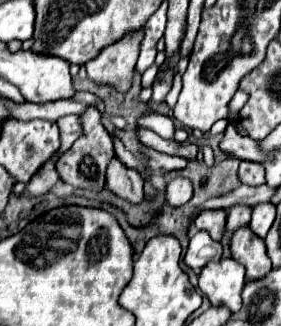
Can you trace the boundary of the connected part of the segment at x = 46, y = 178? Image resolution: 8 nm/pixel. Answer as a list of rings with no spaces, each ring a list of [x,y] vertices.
[[[48,160],[42,168],[40,174],[36,174],[36,178],[32,178],[32,182],[26,184],[26,192],[30,196],[42,196],[48,194],[50,188],[58,182],[58,172],[56,172],[56,162]]]

